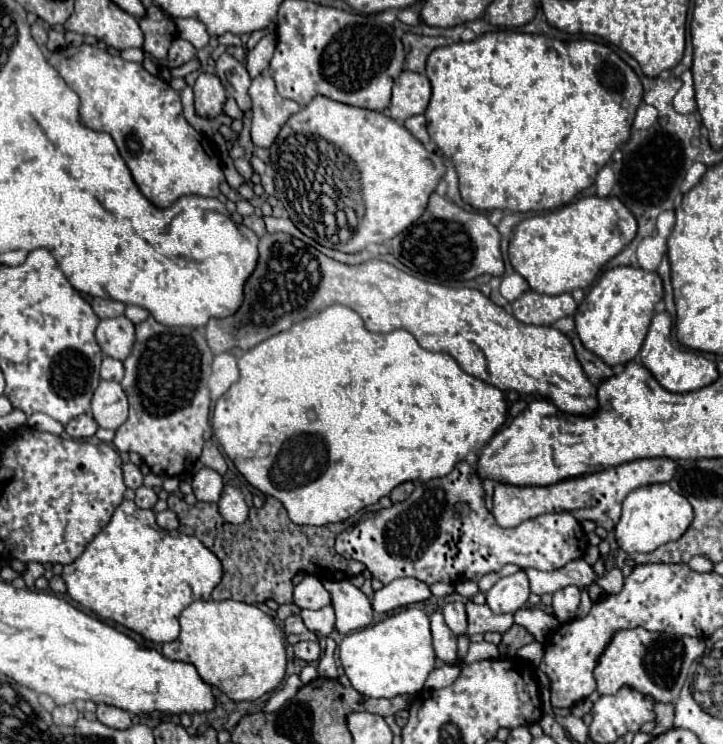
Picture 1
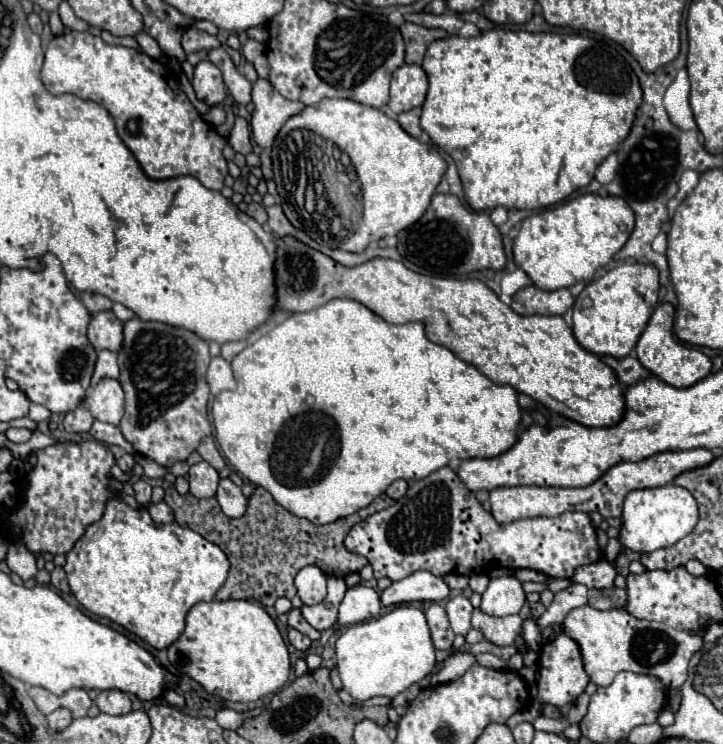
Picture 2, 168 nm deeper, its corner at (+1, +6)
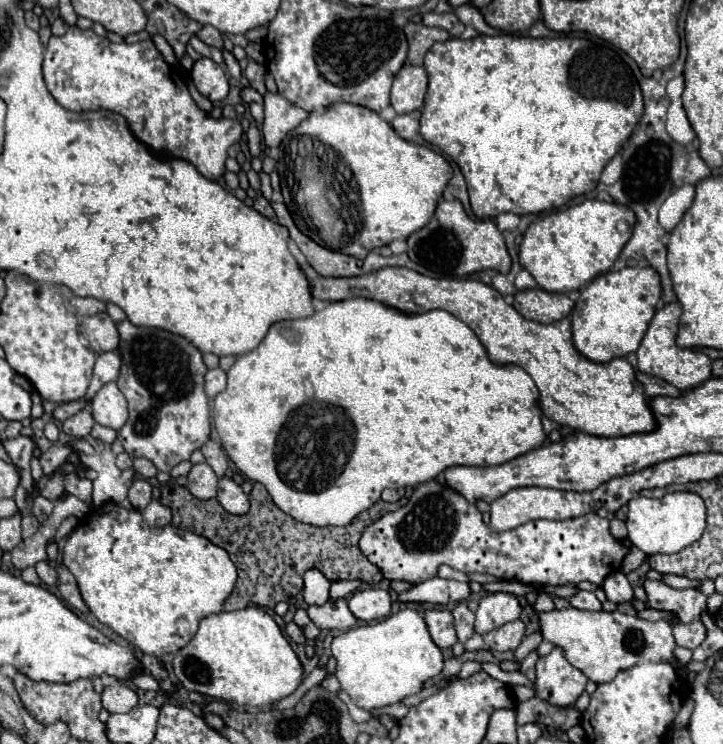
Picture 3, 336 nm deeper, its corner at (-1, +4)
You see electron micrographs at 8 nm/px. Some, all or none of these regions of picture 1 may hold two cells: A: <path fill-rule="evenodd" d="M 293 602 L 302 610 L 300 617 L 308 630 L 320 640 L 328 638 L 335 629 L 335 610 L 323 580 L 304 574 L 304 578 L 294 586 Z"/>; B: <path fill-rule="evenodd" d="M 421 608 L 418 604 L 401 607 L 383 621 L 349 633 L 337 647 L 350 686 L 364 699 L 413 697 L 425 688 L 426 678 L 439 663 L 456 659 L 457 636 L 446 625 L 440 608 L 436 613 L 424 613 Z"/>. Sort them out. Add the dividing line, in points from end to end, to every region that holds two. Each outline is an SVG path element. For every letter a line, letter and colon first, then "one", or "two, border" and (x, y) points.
A: two, border (330, 605), (326, 604), (322, 608), (304, 608), (302, 610)
B: two, border (429, 613), (428, 619), (432, 647), (438, 663)

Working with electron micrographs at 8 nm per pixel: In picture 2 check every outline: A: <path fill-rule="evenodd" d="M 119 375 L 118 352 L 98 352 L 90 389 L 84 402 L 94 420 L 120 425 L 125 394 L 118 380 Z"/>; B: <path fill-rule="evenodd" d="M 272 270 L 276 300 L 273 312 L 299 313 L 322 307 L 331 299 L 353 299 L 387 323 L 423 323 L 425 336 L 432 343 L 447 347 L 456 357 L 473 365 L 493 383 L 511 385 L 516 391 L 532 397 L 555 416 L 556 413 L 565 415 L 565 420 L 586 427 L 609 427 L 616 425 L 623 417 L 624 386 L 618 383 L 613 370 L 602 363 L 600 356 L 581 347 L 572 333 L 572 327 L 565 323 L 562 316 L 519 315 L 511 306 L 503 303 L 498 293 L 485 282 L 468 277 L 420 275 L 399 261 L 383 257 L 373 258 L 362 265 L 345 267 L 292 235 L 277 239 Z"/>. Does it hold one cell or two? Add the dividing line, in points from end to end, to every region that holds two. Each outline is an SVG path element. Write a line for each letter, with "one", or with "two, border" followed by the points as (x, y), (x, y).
A: two, border (117, 379), (103, 377), (90, 386)
B: one

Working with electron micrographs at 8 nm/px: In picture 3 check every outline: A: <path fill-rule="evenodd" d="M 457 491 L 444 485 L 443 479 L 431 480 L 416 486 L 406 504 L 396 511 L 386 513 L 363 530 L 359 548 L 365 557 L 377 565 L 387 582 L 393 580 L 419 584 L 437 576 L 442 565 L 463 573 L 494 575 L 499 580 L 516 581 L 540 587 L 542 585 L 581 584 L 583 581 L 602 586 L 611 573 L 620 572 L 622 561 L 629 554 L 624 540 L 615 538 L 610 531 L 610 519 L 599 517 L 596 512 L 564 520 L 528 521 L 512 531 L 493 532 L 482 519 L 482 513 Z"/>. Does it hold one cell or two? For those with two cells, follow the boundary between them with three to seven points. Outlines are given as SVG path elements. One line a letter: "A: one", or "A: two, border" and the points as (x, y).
A: one

